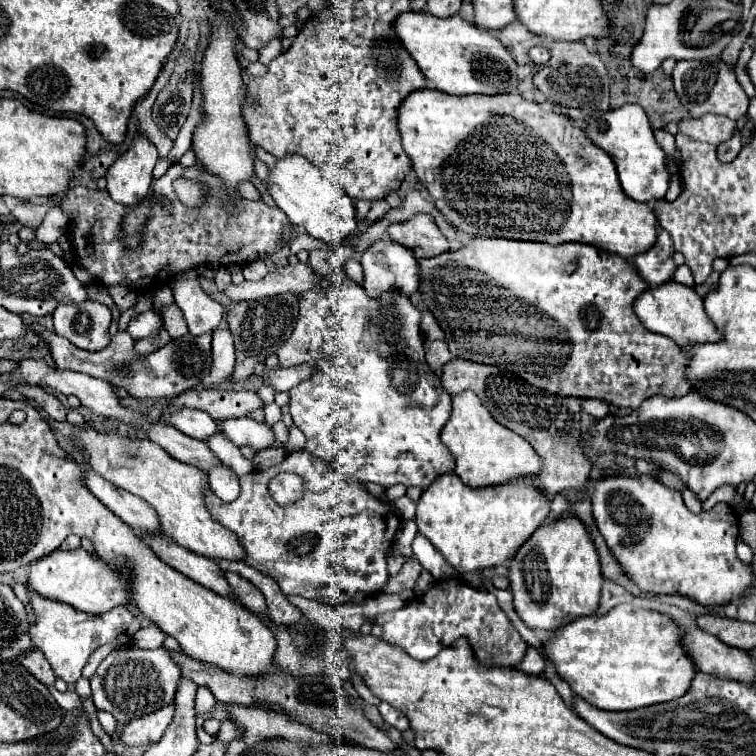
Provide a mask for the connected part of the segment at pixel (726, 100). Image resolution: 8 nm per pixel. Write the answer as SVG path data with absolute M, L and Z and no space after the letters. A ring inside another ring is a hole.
M720 57L716 59L692 59L692 61L678 61L674 67L674 89L680 97L682 105L692 113L692 117L702 117L706 113L724 115L734 121L746 117L748 111L748 95L740 87L734 67L724 63Z

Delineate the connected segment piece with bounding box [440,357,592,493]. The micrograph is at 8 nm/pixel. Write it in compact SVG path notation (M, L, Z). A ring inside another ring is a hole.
M454 357L450 363L446 363L440 379L442 379L442 387L450 395L458 395L466 389L474 391L480 397L482 405L490 411L490 415L498 423L518 433L534 447L534 451L544 459L542 481L546 483L550 493L566 493L568 489L586 487L586 481L592 475L592 459L586 455L586 449L580 443L580 437L582 437L580 399L550 395L548 391L542 391L526 383L522 377L518 377L512 371L494 367L494 365L474 363L460 357ZM558 435L560 435L560 441L558 441Z

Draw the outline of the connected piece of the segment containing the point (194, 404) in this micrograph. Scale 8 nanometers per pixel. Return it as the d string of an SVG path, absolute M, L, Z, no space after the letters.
M190 389L190 391L168 401L170 409L182 409L182 407L202 409L216 421L226 421L226 419L234 419L234 417L248 417L252 411L262 409L262 405L264 403L256 391L224 391L224 389Z

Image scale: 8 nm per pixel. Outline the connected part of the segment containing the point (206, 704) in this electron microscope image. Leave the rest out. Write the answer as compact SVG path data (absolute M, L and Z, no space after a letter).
M198 687L198 693L196 693L196 713L204 715L204 713L212 711L214 705L216 705L214 695L210 695L210 691L206 691L206 687Z

